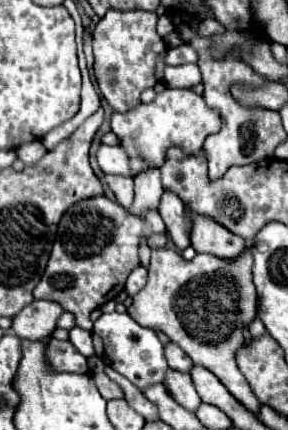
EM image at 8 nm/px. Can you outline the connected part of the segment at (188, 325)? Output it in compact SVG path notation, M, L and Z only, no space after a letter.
M250 245L236 259L216 259L214 255L198 253L190 261L170 249L152 249L148 283L134 295L128 313L136 323L166 333L194 365L212 371L240 403L258 413L260 401L252 395L248 381L236 367L236 351L246 343L244 329L258 317Z

